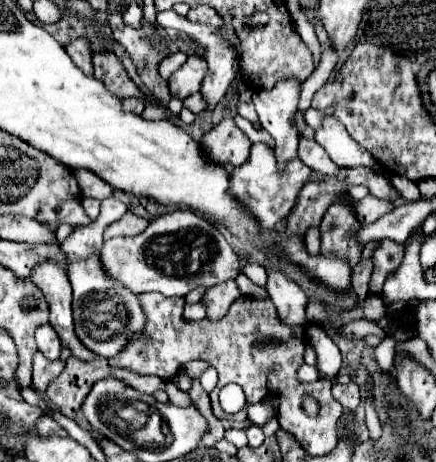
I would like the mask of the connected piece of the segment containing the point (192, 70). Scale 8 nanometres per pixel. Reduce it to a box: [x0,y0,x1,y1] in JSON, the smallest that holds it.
[169,55,207,99]

